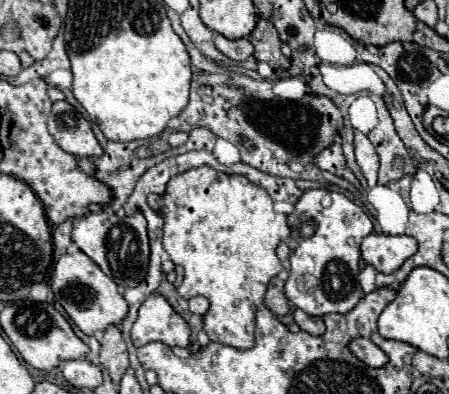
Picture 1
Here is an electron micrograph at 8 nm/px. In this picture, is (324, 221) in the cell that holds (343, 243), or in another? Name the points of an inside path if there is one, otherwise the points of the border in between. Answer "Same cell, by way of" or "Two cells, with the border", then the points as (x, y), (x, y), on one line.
Same cell, by way of (325, 231)

